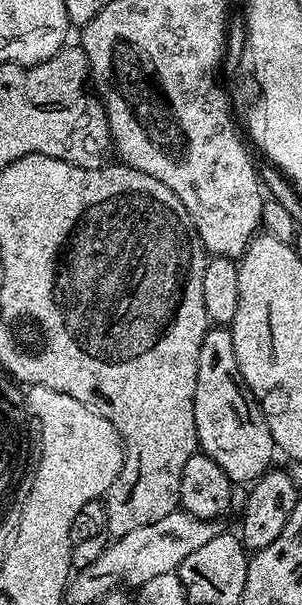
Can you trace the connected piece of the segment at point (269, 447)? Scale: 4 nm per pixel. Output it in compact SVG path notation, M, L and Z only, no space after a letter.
M211 327L205 338L202 339L200 362L196 370L194 413L196 414L196 434L198 435L199 449L205 452L207 456L211 456L220 466L220 470L224 470L224 474L228 474L228 478L235 485L246 483L249 485L271 467L270 459L276 456L276 445L261 411L255 407L251 397L247 395L240 383L236 350L229 327Z

